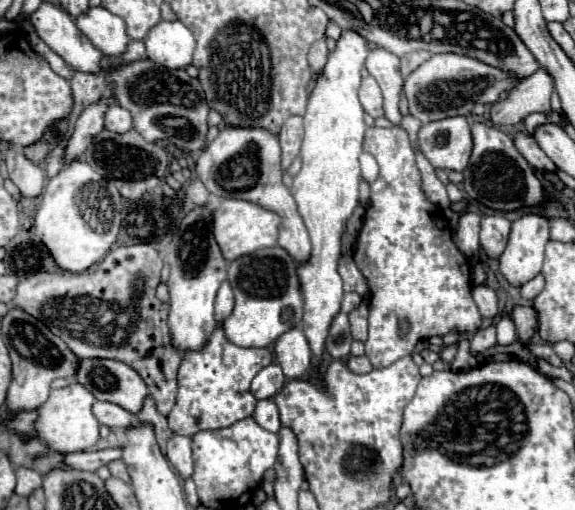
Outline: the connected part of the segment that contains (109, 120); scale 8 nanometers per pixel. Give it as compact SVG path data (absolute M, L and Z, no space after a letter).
M110 104L104 114L104 128L112 132L128 132L132 128L132 116L118 104Z

